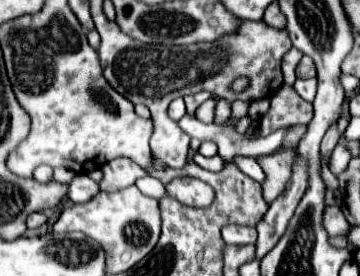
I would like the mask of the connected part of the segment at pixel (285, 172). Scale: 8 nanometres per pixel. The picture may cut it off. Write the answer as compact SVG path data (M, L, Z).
M295 149L275 151L271 155L261 155L255 159L267 175L265 185L263 185L263 197L265 197L265 201L271 203L277 195L281 195L285 191L285 185L289 183L291 175L293 175Z

